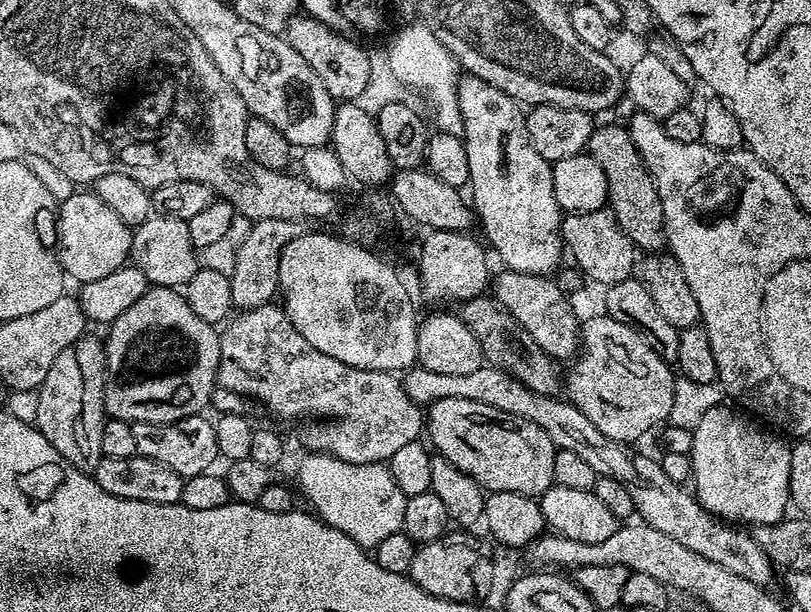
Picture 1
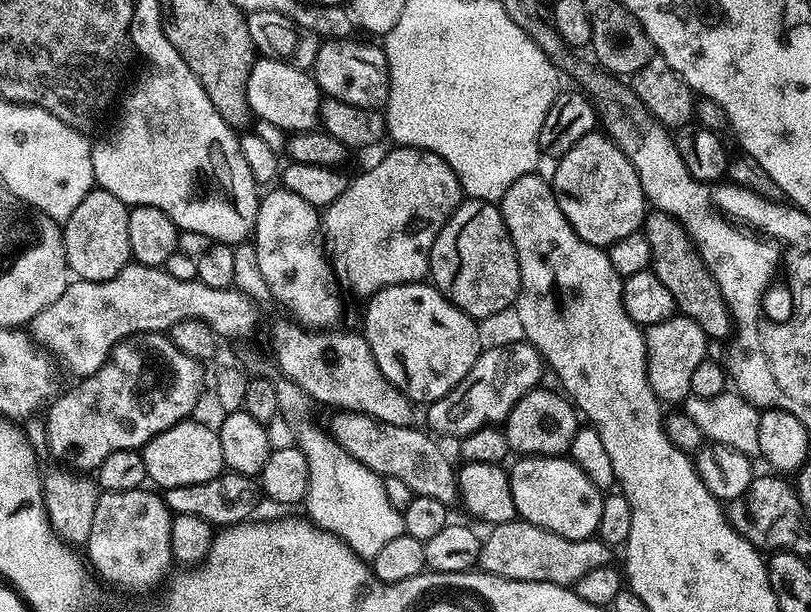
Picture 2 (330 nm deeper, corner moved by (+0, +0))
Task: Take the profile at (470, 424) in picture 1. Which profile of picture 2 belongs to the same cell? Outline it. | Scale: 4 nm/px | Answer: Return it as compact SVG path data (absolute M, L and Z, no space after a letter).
M537 386L510 410L502 424L502 431L513 453L520 452L521 457L563 457L567 453L578 427L578 412L571 399L556 392L547 392L544 386Z

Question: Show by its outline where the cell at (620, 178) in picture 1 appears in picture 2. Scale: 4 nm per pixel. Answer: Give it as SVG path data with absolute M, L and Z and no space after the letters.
M655 210L645 212L642 231L646 242L650 242L650 270L658 282L670 290L677 313L698 322L698 326L702 326L704 333L711 339L727 341L733 331L732 318L722 298L722 290L718 290L718 282L714 282L710 270L696 253L688 231L670 214Z

